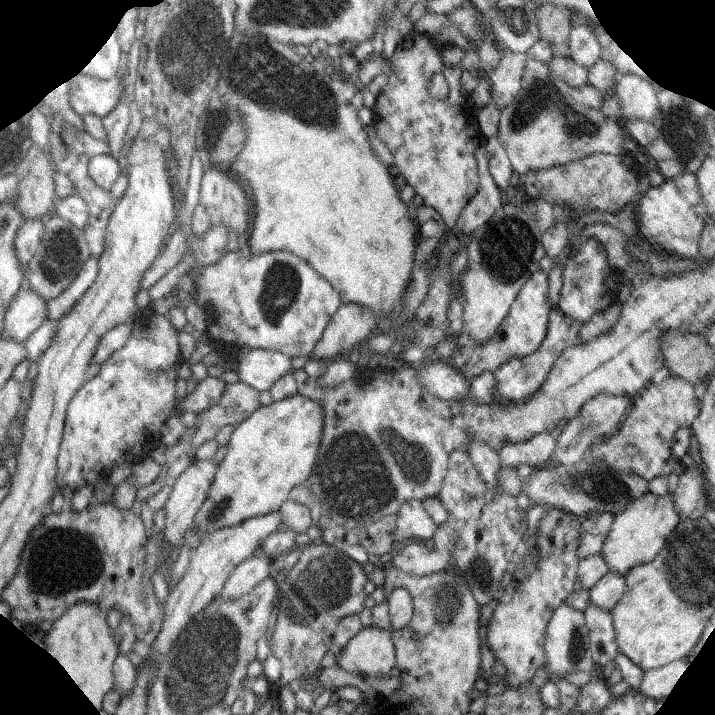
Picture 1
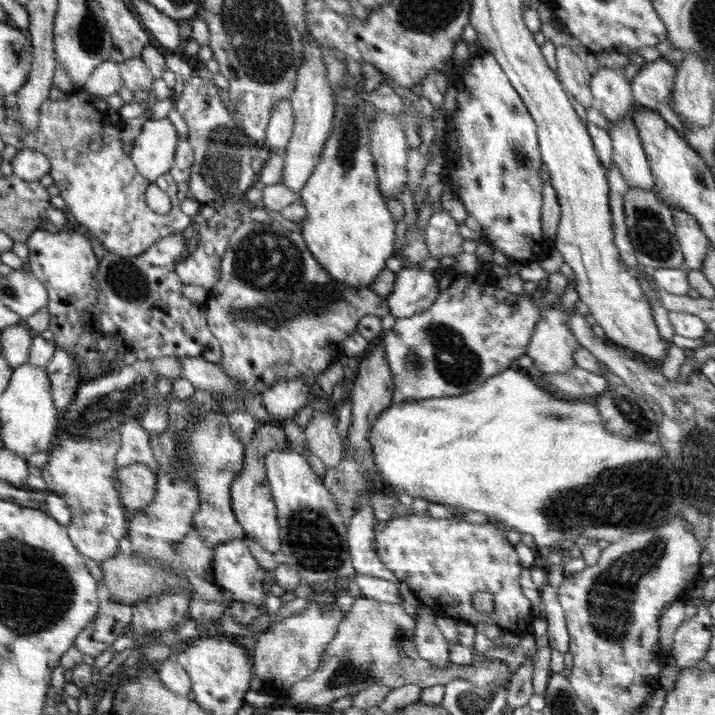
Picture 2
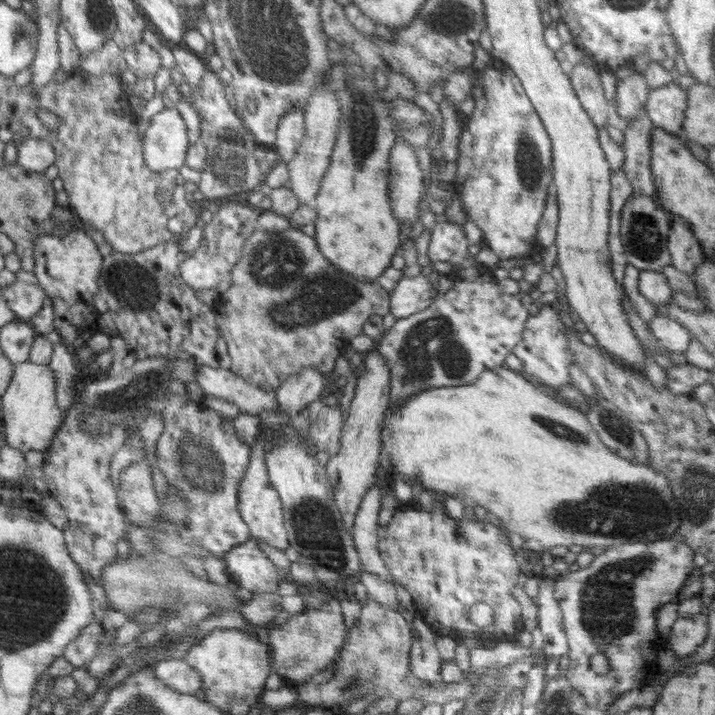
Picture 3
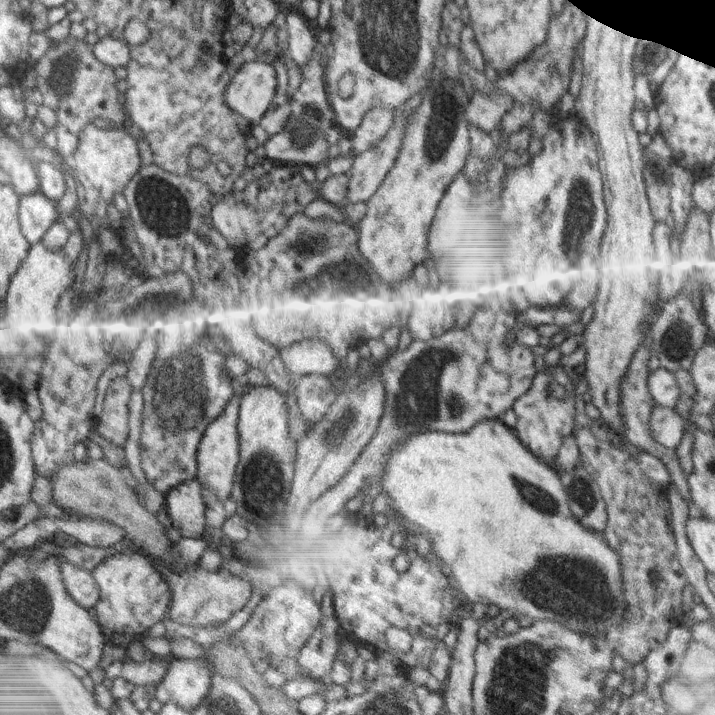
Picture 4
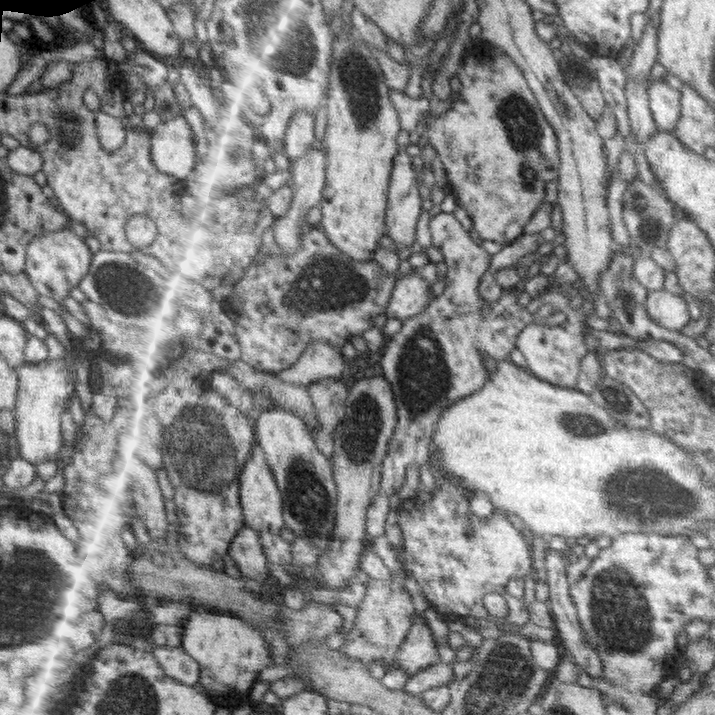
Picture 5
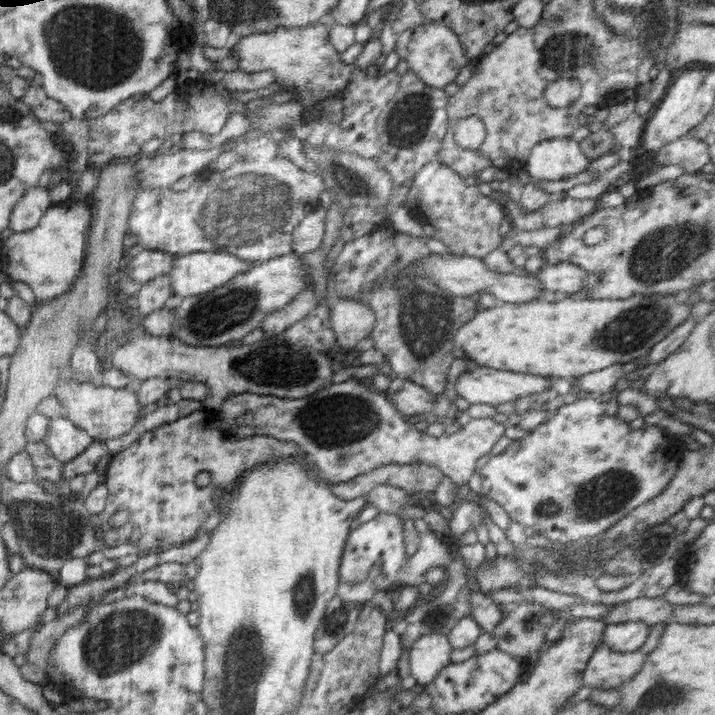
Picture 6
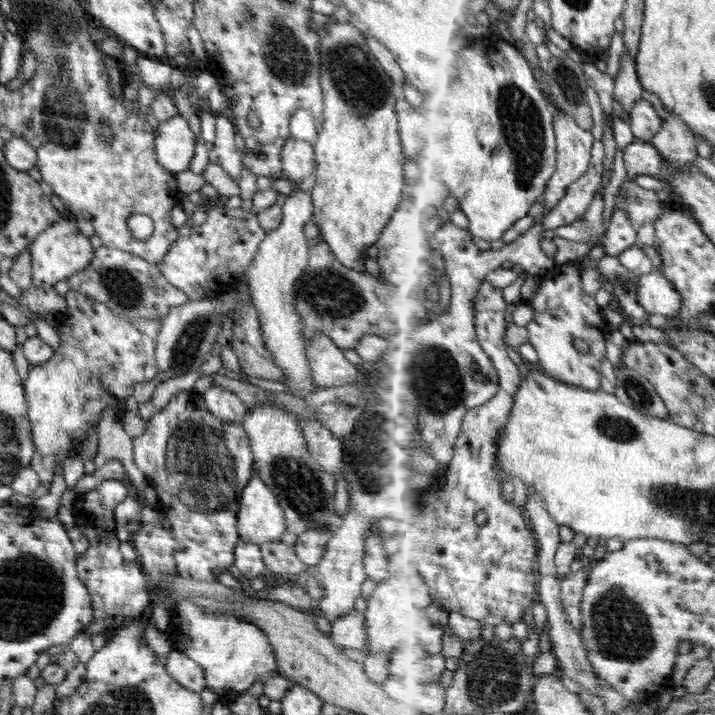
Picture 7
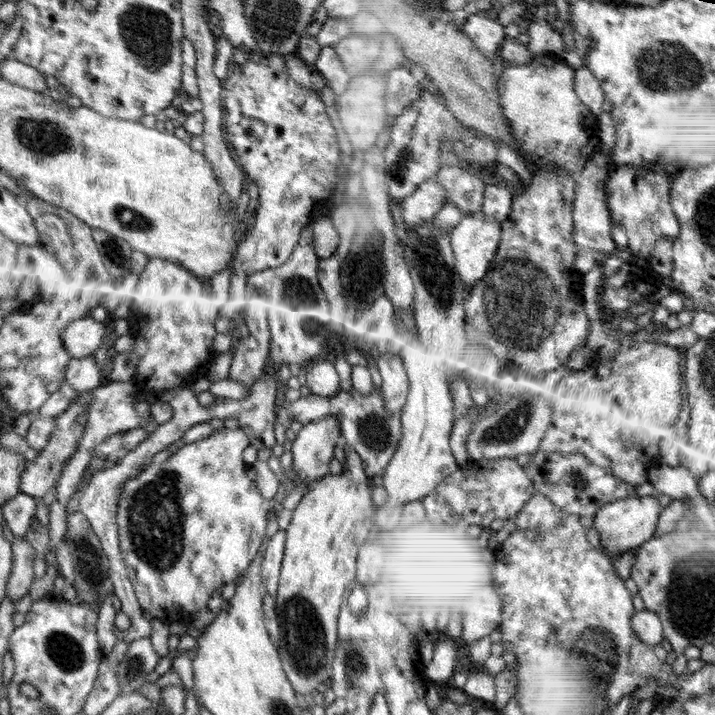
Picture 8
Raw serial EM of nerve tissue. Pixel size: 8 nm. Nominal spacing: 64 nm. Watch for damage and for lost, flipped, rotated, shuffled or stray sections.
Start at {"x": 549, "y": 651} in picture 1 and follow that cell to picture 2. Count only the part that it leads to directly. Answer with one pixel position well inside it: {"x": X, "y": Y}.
{"x": 22, "y": 291}

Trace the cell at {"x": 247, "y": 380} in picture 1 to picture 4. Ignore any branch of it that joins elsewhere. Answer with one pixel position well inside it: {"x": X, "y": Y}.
{"x": 431, "y": 315}

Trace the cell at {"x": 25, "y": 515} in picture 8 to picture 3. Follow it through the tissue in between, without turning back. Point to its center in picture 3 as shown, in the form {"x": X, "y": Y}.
{"x": 667, "y": 105}

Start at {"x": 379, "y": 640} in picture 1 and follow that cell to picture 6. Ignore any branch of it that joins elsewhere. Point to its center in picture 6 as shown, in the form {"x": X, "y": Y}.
{"x": 560, "y": 160}

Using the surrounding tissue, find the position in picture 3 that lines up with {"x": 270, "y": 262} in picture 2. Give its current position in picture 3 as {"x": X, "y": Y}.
{"x": 280, "y": 264}

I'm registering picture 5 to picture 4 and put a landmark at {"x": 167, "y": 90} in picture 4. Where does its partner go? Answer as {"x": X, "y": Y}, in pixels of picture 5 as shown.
{"x": 88, "y": 178}

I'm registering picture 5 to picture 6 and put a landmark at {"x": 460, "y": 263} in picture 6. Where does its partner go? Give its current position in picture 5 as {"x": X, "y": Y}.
{"x": 275, "y": 240}

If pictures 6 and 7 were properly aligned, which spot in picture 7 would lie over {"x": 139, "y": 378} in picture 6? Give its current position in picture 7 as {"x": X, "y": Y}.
{"x": 360, "y": 582}

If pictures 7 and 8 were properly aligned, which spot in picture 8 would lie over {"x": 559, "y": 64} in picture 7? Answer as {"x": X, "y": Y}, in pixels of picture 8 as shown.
{"x": 96, "y": 587}

